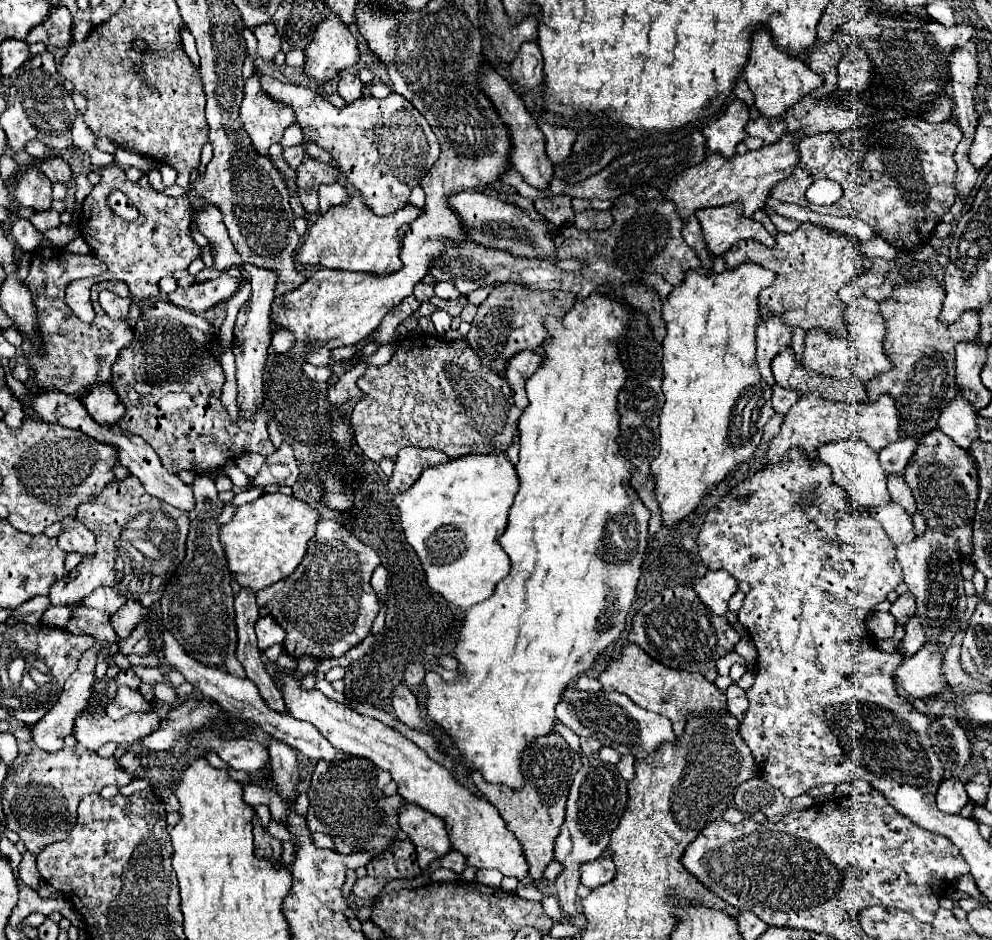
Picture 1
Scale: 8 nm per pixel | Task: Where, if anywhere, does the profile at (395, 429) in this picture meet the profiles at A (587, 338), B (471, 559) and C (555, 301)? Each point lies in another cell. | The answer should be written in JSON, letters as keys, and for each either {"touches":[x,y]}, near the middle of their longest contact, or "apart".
{"A":{"touches":[518,421]},"B":{"touches":[478,452]},"C":{"touches":[480,359]}}

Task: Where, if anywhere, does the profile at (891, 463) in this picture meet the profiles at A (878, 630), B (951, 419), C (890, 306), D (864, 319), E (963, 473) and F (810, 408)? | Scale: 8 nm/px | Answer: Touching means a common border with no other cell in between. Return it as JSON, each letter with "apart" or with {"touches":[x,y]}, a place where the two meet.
{"A":"apart","B":"apart","C":{"touches":[910,435]},"D":"apart","E":{"touches":[911,456]},"F":{"touches":[890,443]}}

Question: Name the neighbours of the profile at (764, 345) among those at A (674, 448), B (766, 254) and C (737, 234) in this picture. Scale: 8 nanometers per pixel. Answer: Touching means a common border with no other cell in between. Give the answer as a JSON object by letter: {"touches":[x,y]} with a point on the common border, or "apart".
{"A":{"touches":[755,356]},"B":{"touches":[781,317]},"C":"apart"}

